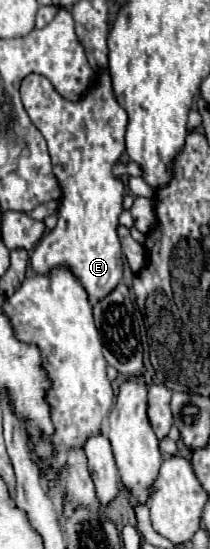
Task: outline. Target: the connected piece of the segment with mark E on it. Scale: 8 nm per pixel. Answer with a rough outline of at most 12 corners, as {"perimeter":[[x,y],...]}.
{"perimeter":[[108,70],[80,102],[30,74],[22,104],[62,186],[30,268],[90,304],[120,282],[128,116]]}

